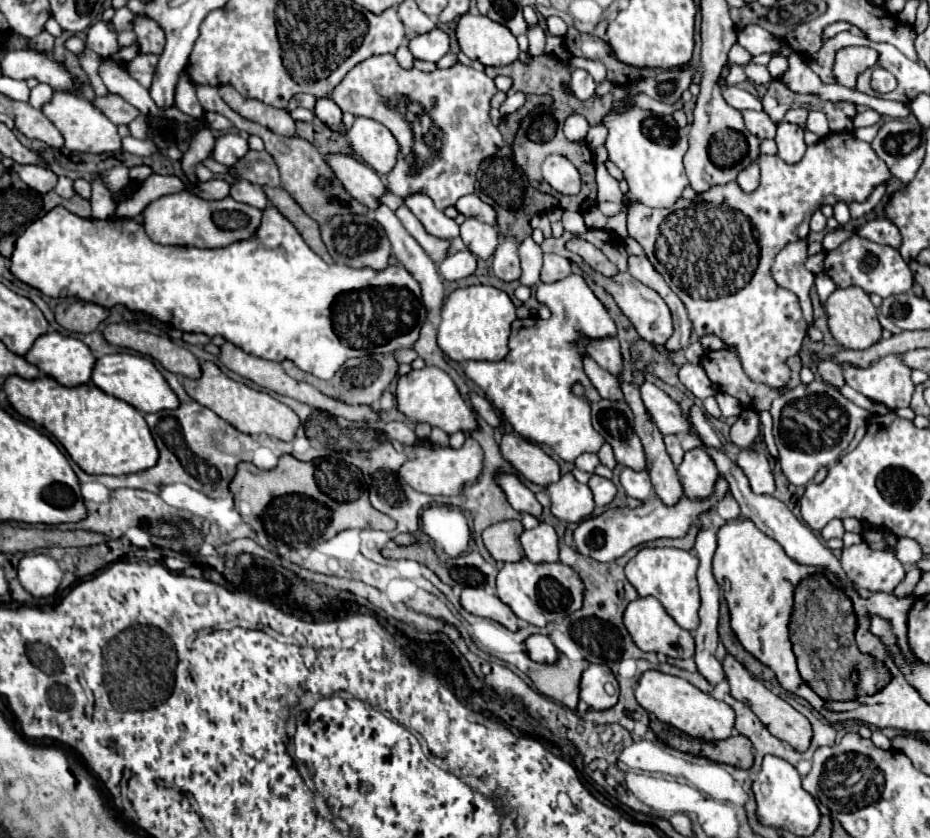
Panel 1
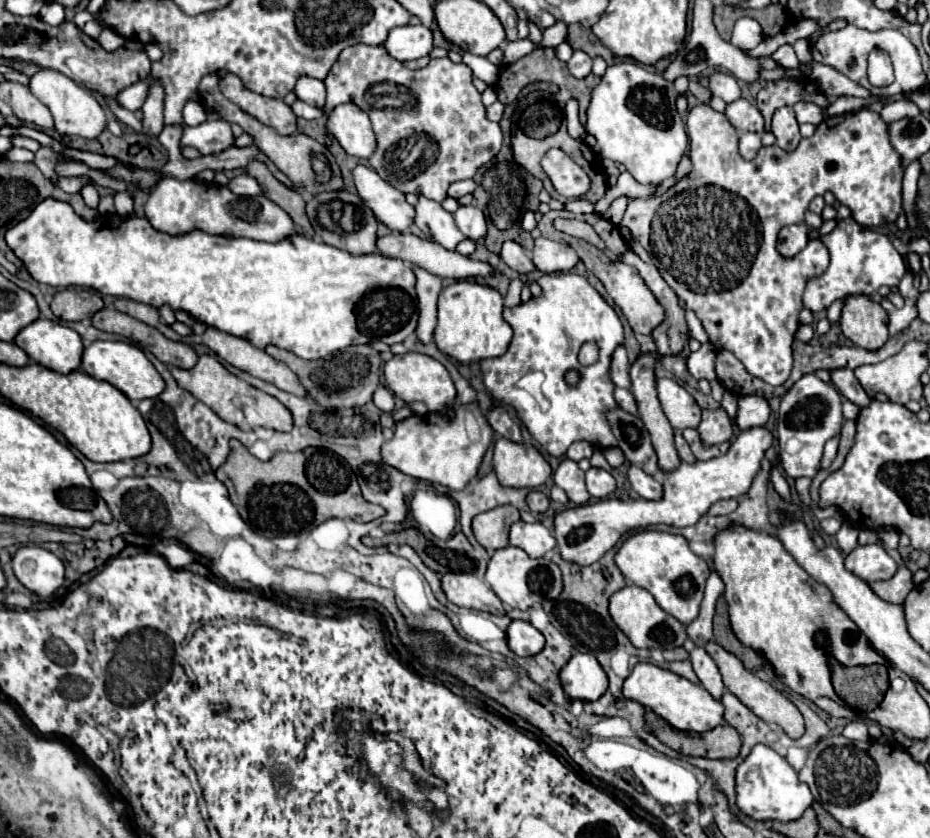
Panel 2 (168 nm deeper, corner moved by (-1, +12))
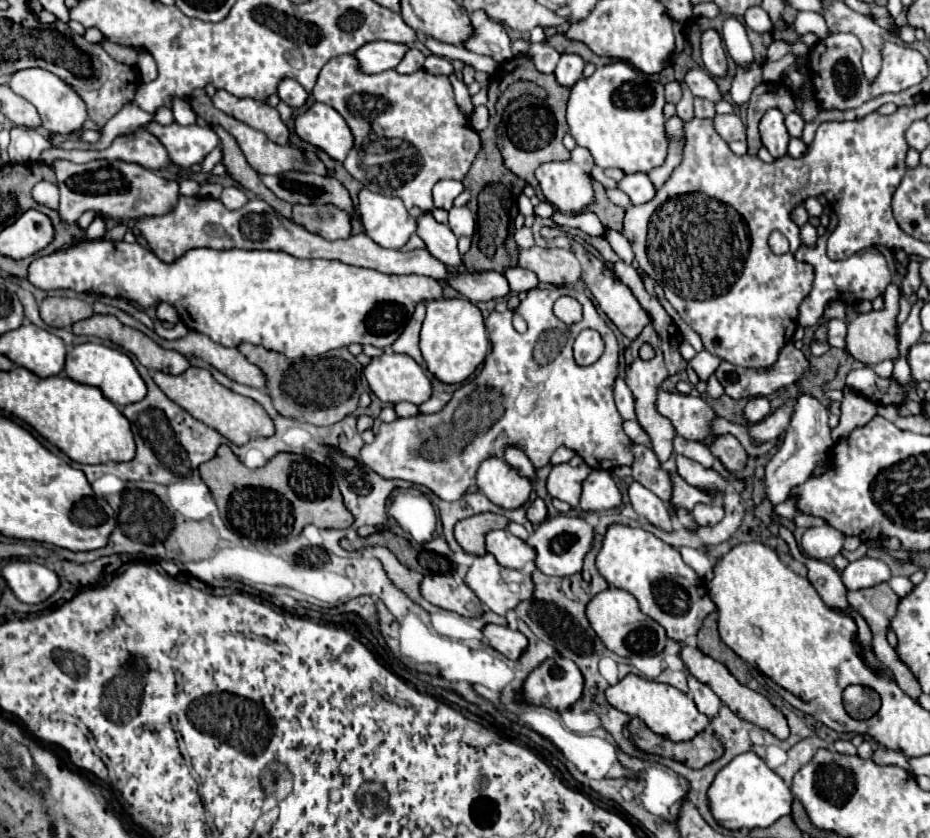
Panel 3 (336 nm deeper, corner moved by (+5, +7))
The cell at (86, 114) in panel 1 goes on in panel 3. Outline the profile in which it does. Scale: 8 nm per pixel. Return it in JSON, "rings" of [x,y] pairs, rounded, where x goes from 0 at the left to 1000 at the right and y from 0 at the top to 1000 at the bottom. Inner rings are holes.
{"rings":[[[46,81],[20,84],[18,88],[12,88],[8,100],[16,112],[25,115],[40,129],[40,134],[44,138],[44,150],[48,155],[53,155],[55,160],[76,160],[76,158],[85,155],[89,150],[89,146],[94,143],[91,122],[83,115],[83,110],[74,100],[70,100],[66,93],[61,93],[59,88],[55,88]]]}

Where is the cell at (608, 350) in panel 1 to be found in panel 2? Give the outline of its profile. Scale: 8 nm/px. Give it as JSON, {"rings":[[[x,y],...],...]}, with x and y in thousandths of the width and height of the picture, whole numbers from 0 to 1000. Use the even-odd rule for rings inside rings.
{"rings":[[[666,412],[659,421],[657,428],[657,452],[661,459],[676,464],[678,455],[676,455],[676,428],[674,428],[674,419],[670,412]]]}

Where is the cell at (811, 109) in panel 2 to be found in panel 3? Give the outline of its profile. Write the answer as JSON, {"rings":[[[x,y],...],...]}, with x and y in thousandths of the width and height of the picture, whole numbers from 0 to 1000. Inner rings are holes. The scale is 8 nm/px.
{"rings":[[[851,134],[851,136],[844,138],[844,150],[846,150],[846,155],[848,155],[848,160],[851,160],[853,165],[861,165],[861,158],[863,158],[866,146],[861,143],[859,134]]]}

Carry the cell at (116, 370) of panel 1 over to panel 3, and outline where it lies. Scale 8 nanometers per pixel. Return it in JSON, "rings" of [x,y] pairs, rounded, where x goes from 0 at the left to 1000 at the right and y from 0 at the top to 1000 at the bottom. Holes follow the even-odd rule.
{"rings":[[[91,408],[91,411],[78,413],[72,420],[68,442],[76,453],[106,463],[111,468],[111,473],[115,477],[119,477],[124,484],[137,484],[137,482],[149,480],[158,470],[156,456],[152,453],[149,444],[145,442],[141,427],[137,422],[132,422],[130,418],[124,418],[124,415],[117,415],[117,413],[111,413],[111,411]]]}

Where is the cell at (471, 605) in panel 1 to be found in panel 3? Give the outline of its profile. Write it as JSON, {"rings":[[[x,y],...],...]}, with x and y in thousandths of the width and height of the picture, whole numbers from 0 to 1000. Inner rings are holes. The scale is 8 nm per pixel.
{"rings":[[[461,685],[453,692],[451,704],[459,718],[476,728],[485,728],[496,735],[517,735],[519,733],[517,718],[504,704],[504,699],[500,695],[487,692],[485,687]]]}

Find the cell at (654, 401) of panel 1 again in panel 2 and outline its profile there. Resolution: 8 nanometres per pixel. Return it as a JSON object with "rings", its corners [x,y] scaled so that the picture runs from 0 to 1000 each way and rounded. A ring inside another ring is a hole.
{"rings":[[[711,450],[706,452],[706,471],[713,486],[713,493],[717,495],[722,510],[726,514],[734,514],[739,510],[749,510],[754,502],[754,486],[749,479],[724,452]]]}

